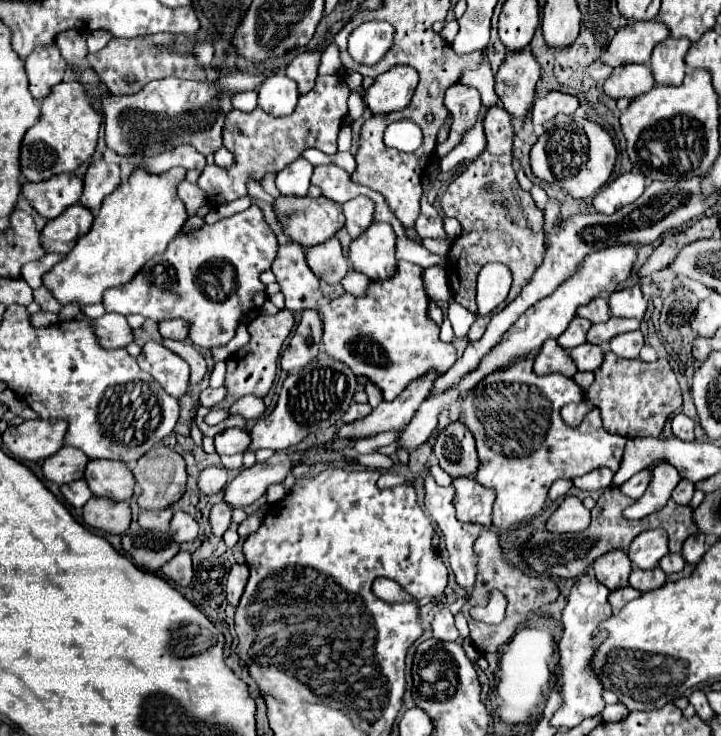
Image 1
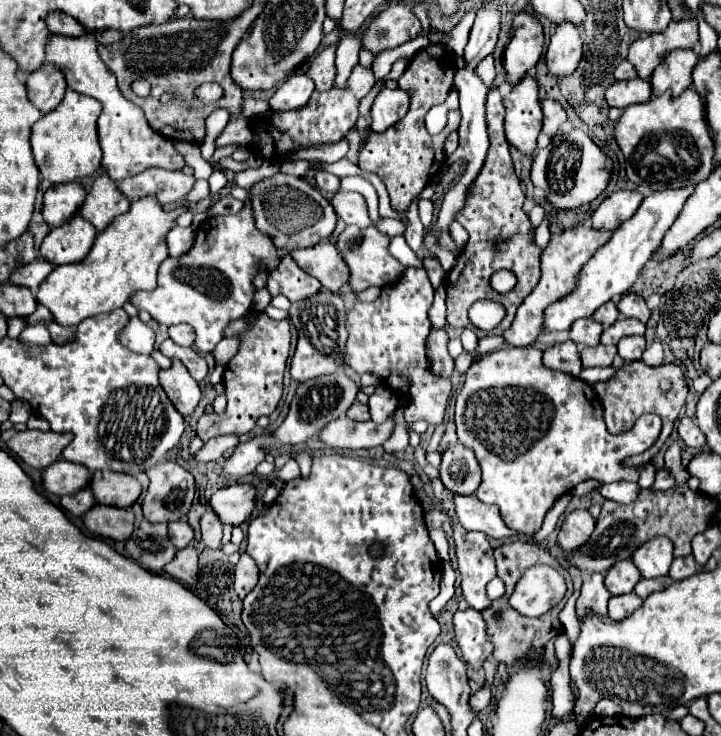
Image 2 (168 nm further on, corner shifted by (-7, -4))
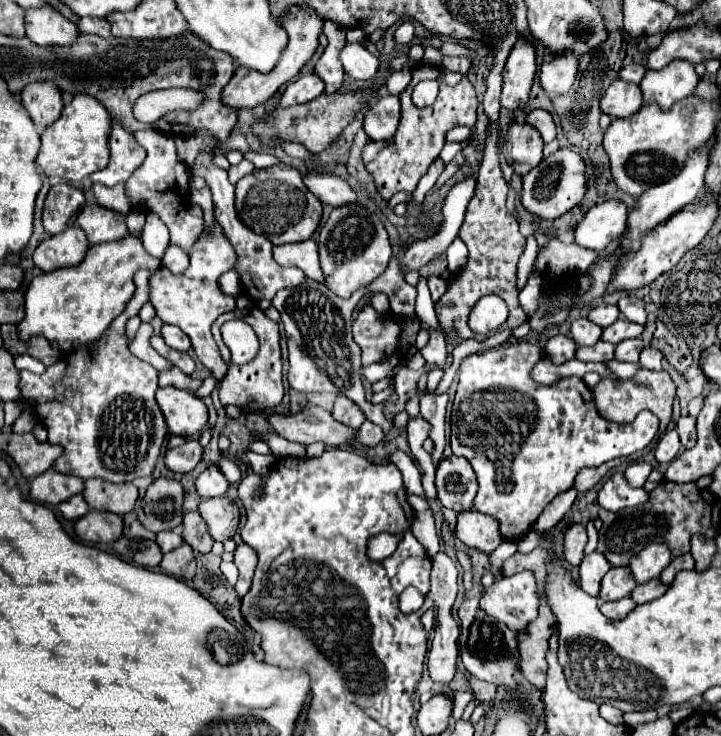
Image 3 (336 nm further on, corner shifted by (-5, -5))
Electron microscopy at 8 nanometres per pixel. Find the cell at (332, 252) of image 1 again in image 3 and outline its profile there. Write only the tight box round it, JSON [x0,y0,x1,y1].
[273,238,323,282]

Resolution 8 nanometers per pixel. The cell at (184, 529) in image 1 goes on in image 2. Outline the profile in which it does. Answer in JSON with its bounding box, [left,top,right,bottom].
[169,519,195,549]

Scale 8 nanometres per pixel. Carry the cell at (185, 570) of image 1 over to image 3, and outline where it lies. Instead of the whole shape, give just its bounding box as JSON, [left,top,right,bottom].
[159,544,195,580]

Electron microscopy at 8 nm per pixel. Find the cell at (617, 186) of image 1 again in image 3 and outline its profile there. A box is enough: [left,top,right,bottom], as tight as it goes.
[575,200,627,250]

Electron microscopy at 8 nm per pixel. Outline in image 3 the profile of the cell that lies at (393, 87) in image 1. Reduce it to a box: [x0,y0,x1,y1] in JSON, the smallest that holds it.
[363,96,399,140]

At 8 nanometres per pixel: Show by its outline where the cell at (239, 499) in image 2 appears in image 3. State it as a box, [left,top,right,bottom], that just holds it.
[199,496,239,542]

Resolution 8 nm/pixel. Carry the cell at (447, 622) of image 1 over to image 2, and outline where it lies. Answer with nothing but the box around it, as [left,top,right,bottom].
[453,609,493,669]

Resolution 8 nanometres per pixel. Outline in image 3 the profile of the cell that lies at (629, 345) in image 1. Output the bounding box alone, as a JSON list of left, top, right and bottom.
[615,338,643,362]

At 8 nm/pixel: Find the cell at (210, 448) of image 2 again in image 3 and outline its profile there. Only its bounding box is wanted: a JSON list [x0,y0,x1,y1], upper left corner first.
[165,440,203,474]

